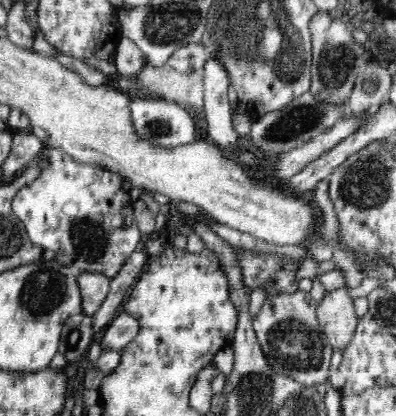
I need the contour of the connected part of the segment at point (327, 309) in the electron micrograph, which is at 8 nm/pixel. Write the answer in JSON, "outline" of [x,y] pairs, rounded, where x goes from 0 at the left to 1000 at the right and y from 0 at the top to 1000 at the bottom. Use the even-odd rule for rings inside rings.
{"outline":[[[876,688],[823,702],[801,738],[801,767],[813,803],[841,841],[864,849],[879,837],[896,805],[907,764],[891,743]]]}

